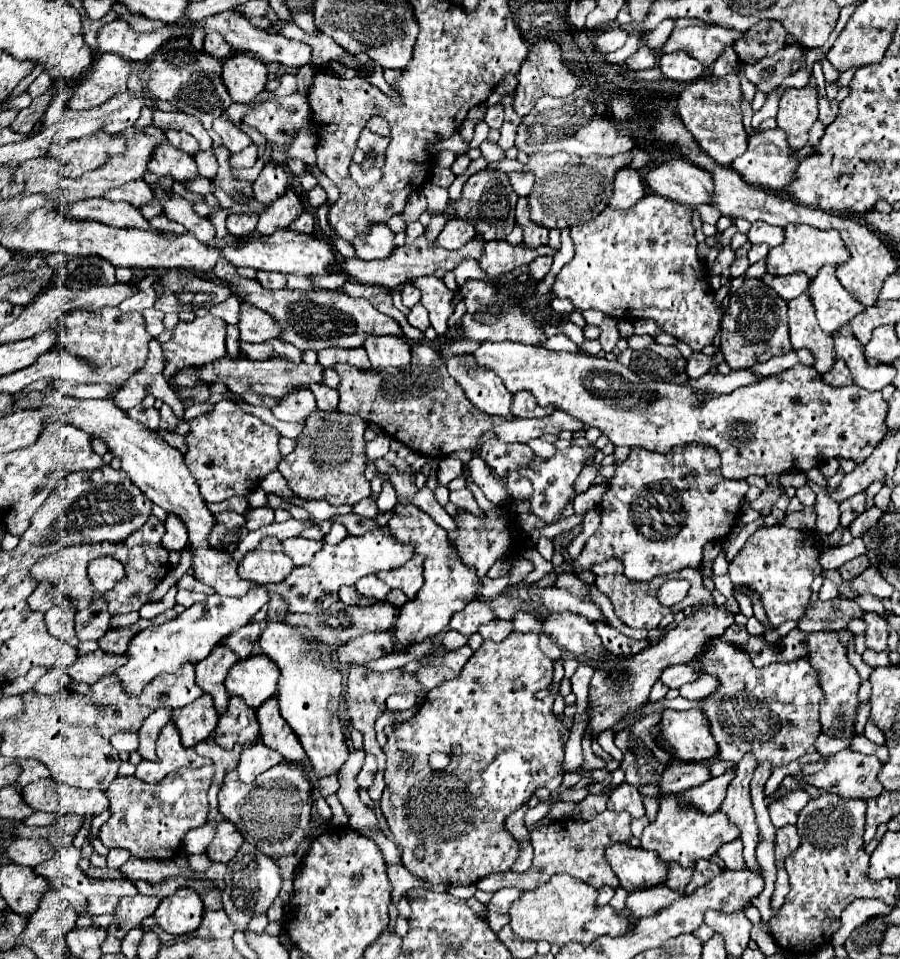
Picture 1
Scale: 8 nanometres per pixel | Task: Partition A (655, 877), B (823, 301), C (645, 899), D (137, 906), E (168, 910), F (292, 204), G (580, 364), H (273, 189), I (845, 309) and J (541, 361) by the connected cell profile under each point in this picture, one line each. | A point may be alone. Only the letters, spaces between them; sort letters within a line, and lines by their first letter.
A
B I
C
D
E
F
G J
H

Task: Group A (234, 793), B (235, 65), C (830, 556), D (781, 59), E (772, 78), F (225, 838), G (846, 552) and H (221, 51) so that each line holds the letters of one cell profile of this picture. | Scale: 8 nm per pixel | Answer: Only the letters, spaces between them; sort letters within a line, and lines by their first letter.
A
B
C G
D E
F
H

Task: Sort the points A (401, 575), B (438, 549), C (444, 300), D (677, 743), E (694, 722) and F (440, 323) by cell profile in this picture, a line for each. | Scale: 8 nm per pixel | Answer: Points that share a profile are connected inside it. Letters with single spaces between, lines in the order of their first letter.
A
B
C F
D E

